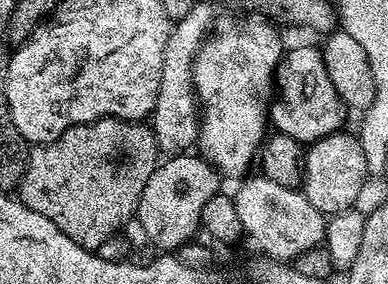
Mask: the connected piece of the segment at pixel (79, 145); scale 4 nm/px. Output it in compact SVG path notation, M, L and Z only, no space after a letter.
M106 116L94 120L92 124L73 126L56 140L32 147L27 158L27 169L17 189L17 196L29 210L45 214L45 218L49 218L49 222L53 222L57 230L73 238L77 246L99 250L105 241L118 233L115 231L127 219L131 220L136 215L142 190L160 160L159 144L155 141L155 131L151 129L150 123Z

